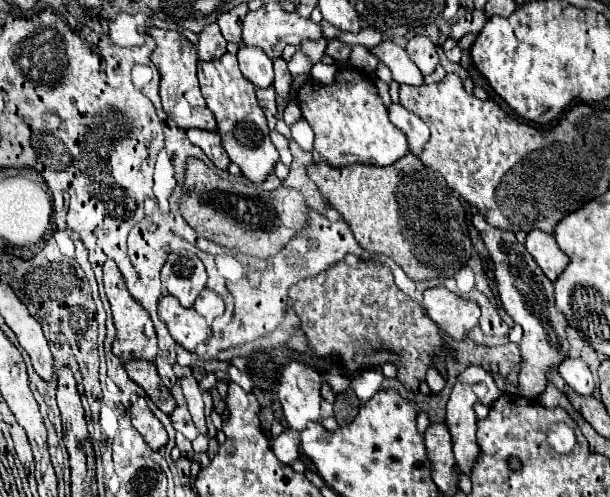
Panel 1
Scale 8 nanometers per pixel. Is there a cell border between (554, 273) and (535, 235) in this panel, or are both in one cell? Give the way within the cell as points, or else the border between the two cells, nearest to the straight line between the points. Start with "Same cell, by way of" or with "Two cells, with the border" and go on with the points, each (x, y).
Same cell, by way of (548, 253)

